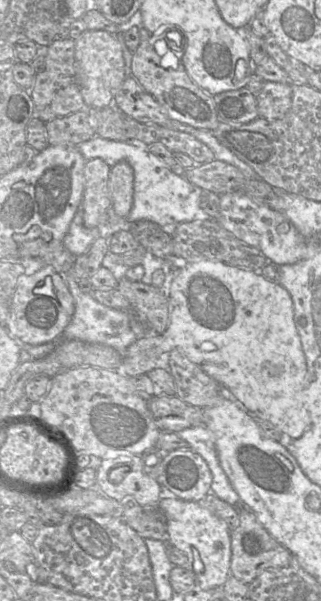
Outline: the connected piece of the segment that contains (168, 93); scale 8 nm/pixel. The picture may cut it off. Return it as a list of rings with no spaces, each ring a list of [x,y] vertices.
[[[158,30],[152,33],[147,42],[140,43],[133,53],[132,76],[164,107],[171,120],[212,131],[219,123],[214,98],[189,77],[182,57],[178,57],[169,46],[168,31]]]

